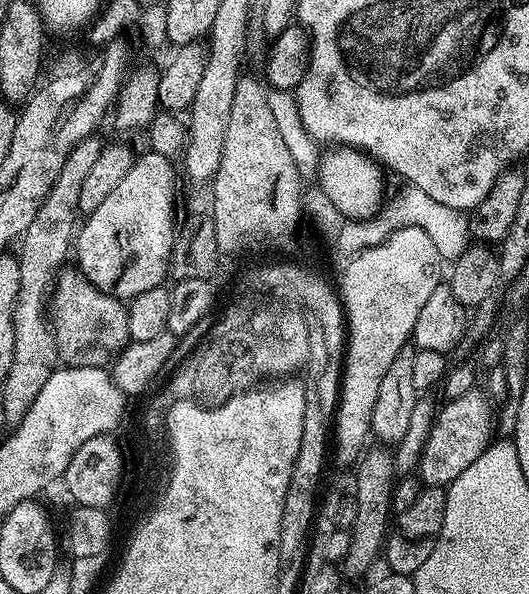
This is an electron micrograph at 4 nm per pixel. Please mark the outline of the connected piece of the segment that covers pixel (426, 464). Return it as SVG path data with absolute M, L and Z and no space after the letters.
M475 387L445 404L435 414L432 431L419 461L418 475L423 484L430 487L449 486L483 454L495 436L494 405L481 388Z

